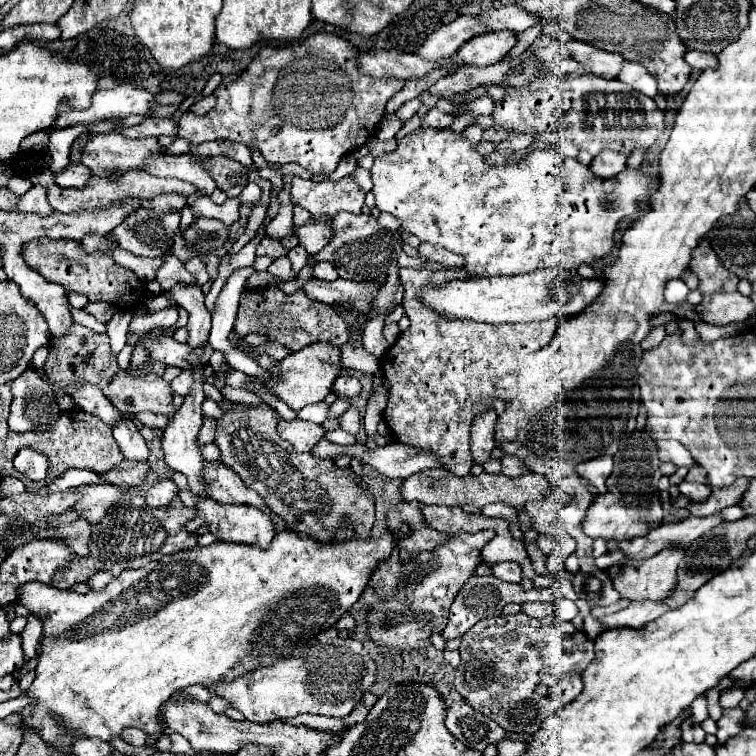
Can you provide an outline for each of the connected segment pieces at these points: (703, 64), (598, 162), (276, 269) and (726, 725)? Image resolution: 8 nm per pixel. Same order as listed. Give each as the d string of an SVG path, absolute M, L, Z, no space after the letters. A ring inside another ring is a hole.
M689 50L689 52L685 54L685 62L687 62L691 68L699 70L699 72L717 66L715 54L709 54L709 52L697 52L697 50Z
M613 150L599 152L591 162L591 168L593 168L595 176L599 176L599 178L617 176L619 172L625 170L625 166L627 166L627 154L613 152Z
M281 256L281 258L277 258L277 260L273 260L273 264L269 266L269 272L273 274L273 276L277 276L277 278L281 278L281 280L293 280L297 274L291 270L291 262L289 262L289 258L287 256Z
M733 708L733 710L725 710L723 716L717 720L717 744L725 744L729 738L737 736L743 730L743 718L745 712L741 708Z

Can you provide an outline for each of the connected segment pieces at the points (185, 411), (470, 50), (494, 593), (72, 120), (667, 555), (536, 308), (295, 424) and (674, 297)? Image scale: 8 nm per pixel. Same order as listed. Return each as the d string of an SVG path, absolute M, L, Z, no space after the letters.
M193 370L195 372L195 384L191 386L191 392L185 396L183 406L179 408L177 416L173 418L173 422L169 422L169 426L163 430L163 452L165 452L165 462L169 464L171 470L181 472L187 476L189 488L191 492L195 492L201 498L207 498L207 482L203 478L203 470L205 470L205 458L201 456L201 444L197 442L197 434L203 422L203 410L201 404L205 400L205 392L203 392L203 370Z
M509 30L489 32L465 42L457 54L455 62L459 64L475 64L475 66L489 66L499 62L511 48L515 46L515 36Z
M473 576L457 592L457 598L455 598L455 602L451 604L451 610L449 610L449 622L447 622L445 630L441 632L441 636L445 640L461 638L473 624L477 624L477 620L481 620L485 616L491 616L491 614L495 614L495 616L501 614L503 606L509 604L509 602L517 602L517 604L535 602L535 600L539 600L539 602L555 602L557 598L559 598L557 590L539 590L539 588L533 588L529 592L523 592L519 584L509 584L509 582L497 580L495 576Z
M123 84L113 90L95 90L91 96L91 106L87 110L75 110L69 106L69 100L63 100L53 124L57 128L67 128L75 124L93 124L101 120L127 118L129 114L145 116L151 114L157 106L159 102L151 92Z
M665 548L653 558L629 562L613 586L631 600L665 600L677 588L677 566L687 552L687 548Z
M545 268L519 276L501 278L477 278L477 280L457 280L443 284L439 288L423 288L421 298L427 306L437 310L447 318L471 318L477 322L507 324L507 322L533 322L551 316L569 318L583 312L587 306L599 298L605 284L603 280L587 280L579 274L565 272L563 268Z
M291 420L279 422L279 434L283 440L291 442L297 452L311 450L325 434L325 430L319 424L305 424L303 420Z
M669 280L667 288L665 288L665 300L671 304L683 304L687 300L689 288L683 280Z

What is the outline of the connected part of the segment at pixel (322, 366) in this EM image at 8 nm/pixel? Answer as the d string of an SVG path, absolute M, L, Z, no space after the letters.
M317 342L313 346L305 346L299 352L291 352L287 358L279 360L273 368L269 368L269 378L273 378L273 396L283 400L291 410L301 410L307 404L321 402L333 386L341 364L339 364L339 348L327 342Z

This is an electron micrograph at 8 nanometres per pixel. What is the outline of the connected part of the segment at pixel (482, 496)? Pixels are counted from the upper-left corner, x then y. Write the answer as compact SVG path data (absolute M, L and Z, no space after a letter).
M425 470L407 478L407 482L403 482L399 492L403 502L415 500L419 504L445 504L445 506L473 504L477 508L483 508L491 502L505 502L513 508L519 508L519 506L525 506L527 502L541 500L543 496L551 494L553 488L541 474L533 474L533 472L517 476L517 478L507 478L505 474L487 474L487 472L481 472L479 476L457 478L455 474L449 474L449 470Z

